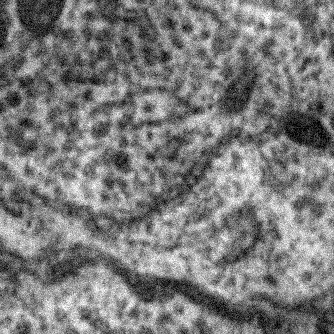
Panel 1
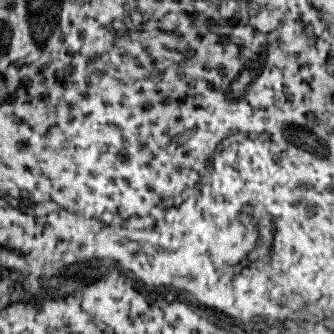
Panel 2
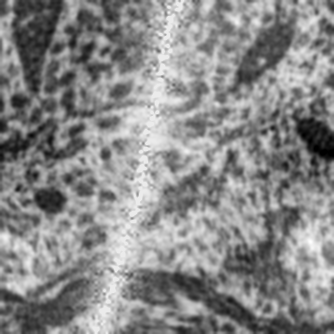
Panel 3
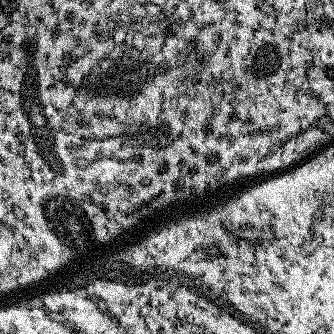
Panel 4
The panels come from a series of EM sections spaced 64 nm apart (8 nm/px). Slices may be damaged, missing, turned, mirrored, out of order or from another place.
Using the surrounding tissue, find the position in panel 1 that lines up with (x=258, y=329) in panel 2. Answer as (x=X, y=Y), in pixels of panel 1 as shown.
(x=255, y=325)

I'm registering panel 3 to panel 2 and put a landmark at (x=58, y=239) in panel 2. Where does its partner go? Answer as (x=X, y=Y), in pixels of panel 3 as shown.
(x=49, y=251)

